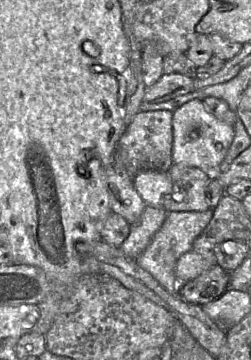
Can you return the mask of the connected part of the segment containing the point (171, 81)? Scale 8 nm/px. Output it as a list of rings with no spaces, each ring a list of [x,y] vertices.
[[[163,74],[153,85],[145,88],[143,101],[163,103],[194,91],[194,78],[182,74]]]

